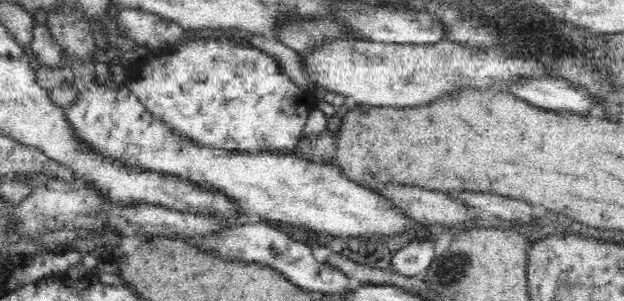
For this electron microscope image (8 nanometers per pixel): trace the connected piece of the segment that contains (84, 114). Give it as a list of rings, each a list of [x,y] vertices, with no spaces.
[[[124,83],[118,86],[119,89],[113,93],[101,87],[101,85],[93,84],[89,89],[83,90],[79,93],[76,103],[73,104],[69,109],[66,110],[67,120],[71,122],[71,126],[77,130],[78,137],[80,137],[95,153],[102,153],[103,155],[110,155],[111,157],[116,157],[120,159],[123,163],[127,165],[138,165],[145,169],[150,169],[151,171],[159,171],[170,173],[171,175],[176,175],[177,177],[184,177],[185,179],[190,179],[199,185],[210,185],[223,193],[226,193],[234,202],[240,207],[242,214],[258,215],[261,219],[265,218],[269,221],[276,221],[279,224],[290,225],[291,227],[300,227],[303,229],[309,229],[312,233],[321,233],[321,235],[349,238],[349,239],[362,239],[368,240],[372,237],[387,237],[391,235],[402,235],[405,233],[411,233],[413,229],[419,229],[419,225],[423,225],[415,221],[412,217],[409,217],[406,213],[403,213],[400,209],[397,209],[388,199],[385,199],[382,195],[379,195],[377,191],[359,186],[355,182],[348,180],[337,167],[335,163],[332,162],[321,162],[321,161],[311,161],[305,158],[300,158],[297,154],[287,154],[287,153],[257,153],[251,154],[250,152],[239,152],[231,151],[217,148],[207,148],[195,144],[195,142],[188,140],[187,138],[180,137],[172,132],[167,125],[164,125],[161,121],[157,120],[157,117],[153,116],[151,112],[143,107],[143,104],[137,100],[137,97],[131,93],[131,90],[127,89]]]

